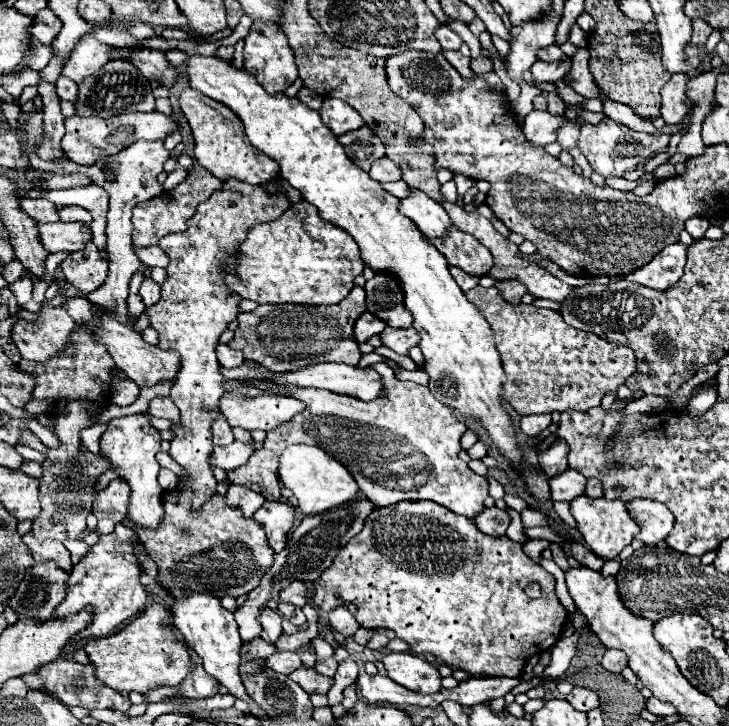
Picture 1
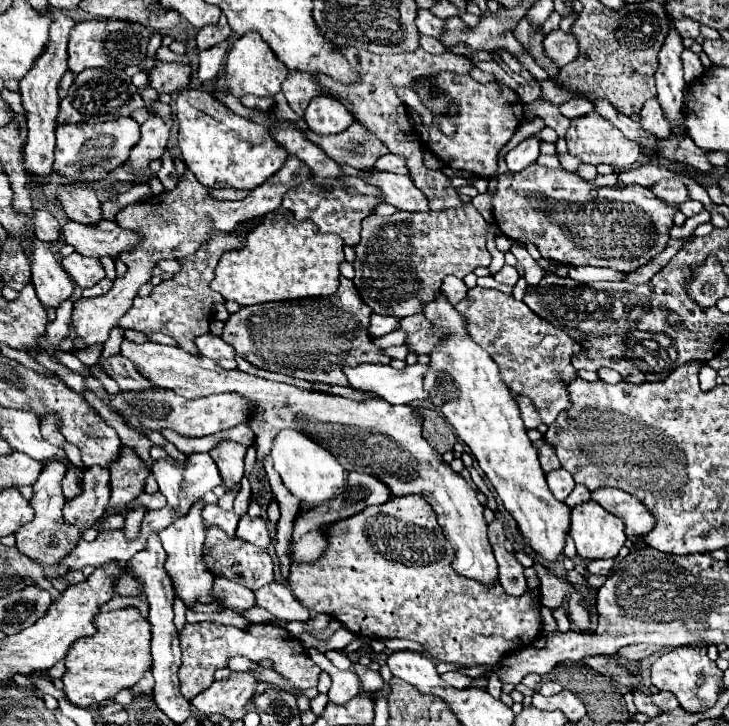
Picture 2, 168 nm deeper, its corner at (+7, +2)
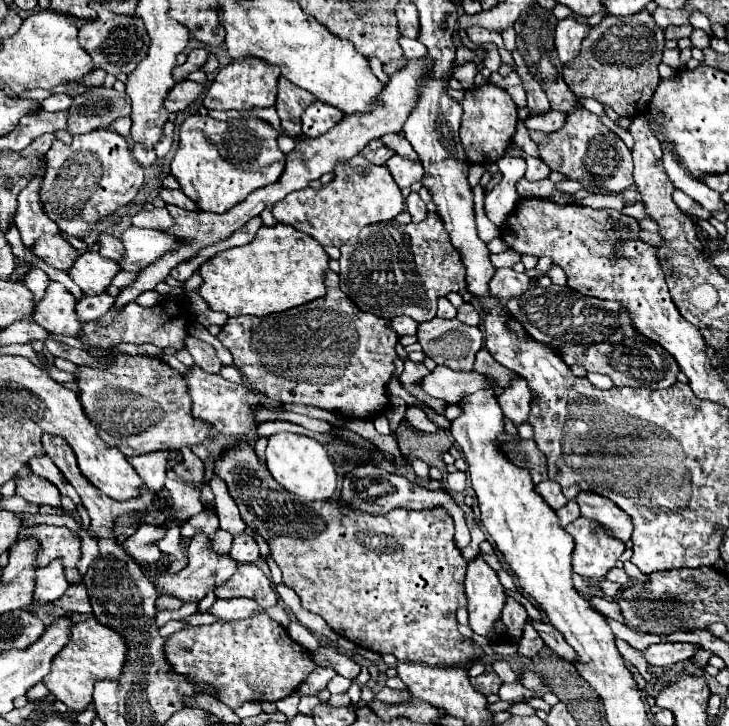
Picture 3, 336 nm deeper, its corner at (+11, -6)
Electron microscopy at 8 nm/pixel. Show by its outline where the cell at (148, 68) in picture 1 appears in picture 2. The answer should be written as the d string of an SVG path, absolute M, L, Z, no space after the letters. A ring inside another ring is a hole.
M157 62L155 68L149 72L149 80L159 94L177 94L187 88L191 80L191 66Z

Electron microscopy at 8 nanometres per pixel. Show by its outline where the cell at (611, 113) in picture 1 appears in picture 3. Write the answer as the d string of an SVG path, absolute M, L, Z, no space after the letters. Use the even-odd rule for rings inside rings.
M549 110L547 116L529 116L525 120L525 126L533 128L533 130L543 130L543 132L555 132L565 124L565 120L567 120L565 112Z

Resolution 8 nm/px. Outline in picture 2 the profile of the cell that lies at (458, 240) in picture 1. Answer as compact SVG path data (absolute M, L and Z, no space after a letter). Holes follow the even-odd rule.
M469 202L459 208L449 208L445 212L425 212L425 214L411 214L397 210L391 216L377 216L371 214L363 220L361 240L355 246L355 286L363 298L363 302L381 316L411 316L421 312L425 300L433 300L437 296L437 290L441 288L441 282L445 276L453 274L457 278L465 278L471 274L477 266L489 266L491 254L485 246L487 240L487 228L489 222L477 212L477 208Z

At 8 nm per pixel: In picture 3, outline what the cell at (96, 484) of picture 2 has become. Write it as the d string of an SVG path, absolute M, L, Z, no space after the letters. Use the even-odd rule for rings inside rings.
M39 524L31 528L21 528L21 536L37 536L37 540L41 540L43 554L39 556L39 566L45 566L55 558L63 558L67 580L81 580L81 574L75 570L81 558L81 538L73 530L69 530L67 526Z

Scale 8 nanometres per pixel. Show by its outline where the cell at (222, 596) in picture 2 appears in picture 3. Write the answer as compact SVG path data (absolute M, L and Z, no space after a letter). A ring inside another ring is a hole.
M195 532L195 536L189 540L187 548L187 566L177 572L177 574L161 574L157 578L157 586L161 588L161 594L177 596L185 602L201 602L209 590L217 590L221 584L225 584L235 572L237 572L237 562L229 554L219 554L215 552L209 536L205 532Z

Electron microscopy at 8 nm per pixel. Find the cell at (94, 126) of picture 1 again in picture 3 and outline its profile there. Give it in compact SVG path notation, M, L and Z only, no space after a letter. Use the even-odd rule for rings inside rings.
M93 130L73 136L71 144L55 140L45 158L47 172L41 186L45 212L49 212L65 234L75 238L81 238L97 220L131 202L143 184L143 168L131 156L127 140L113 130Z

